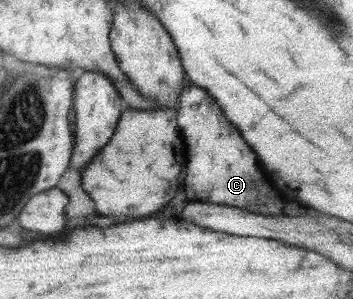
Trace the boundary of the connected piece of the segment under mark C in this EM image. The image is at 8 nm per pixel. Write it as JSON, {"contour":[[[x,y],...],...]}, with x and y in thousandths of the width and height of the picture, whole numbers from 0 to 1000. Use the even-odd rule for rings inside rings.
{"contour":[[[533,278],[521,288],[504,324],[499,408],[527,498],[518,625],[530,672],[654,689],[754,722],[802,716],[810,672],[779,652],[728,552],[722,512],[578,298]]]}

